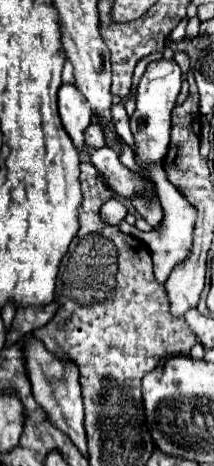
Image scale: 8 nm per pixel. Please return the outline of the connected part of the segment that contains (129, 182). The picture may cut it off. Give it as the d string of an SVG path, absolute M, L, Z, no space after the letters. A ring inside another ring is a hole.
M86 146L86 150L90 152L90 162L98 168L98 172L102 172L102 178L108 182L112 192L120 194L122 198L132 198L134 192L138 192L140 188L144 188L148 184L138 174L134 174L126 166L122 166L118 160L118 152L114 152L112 148L106 146L106 148L94 150L94 148Z

